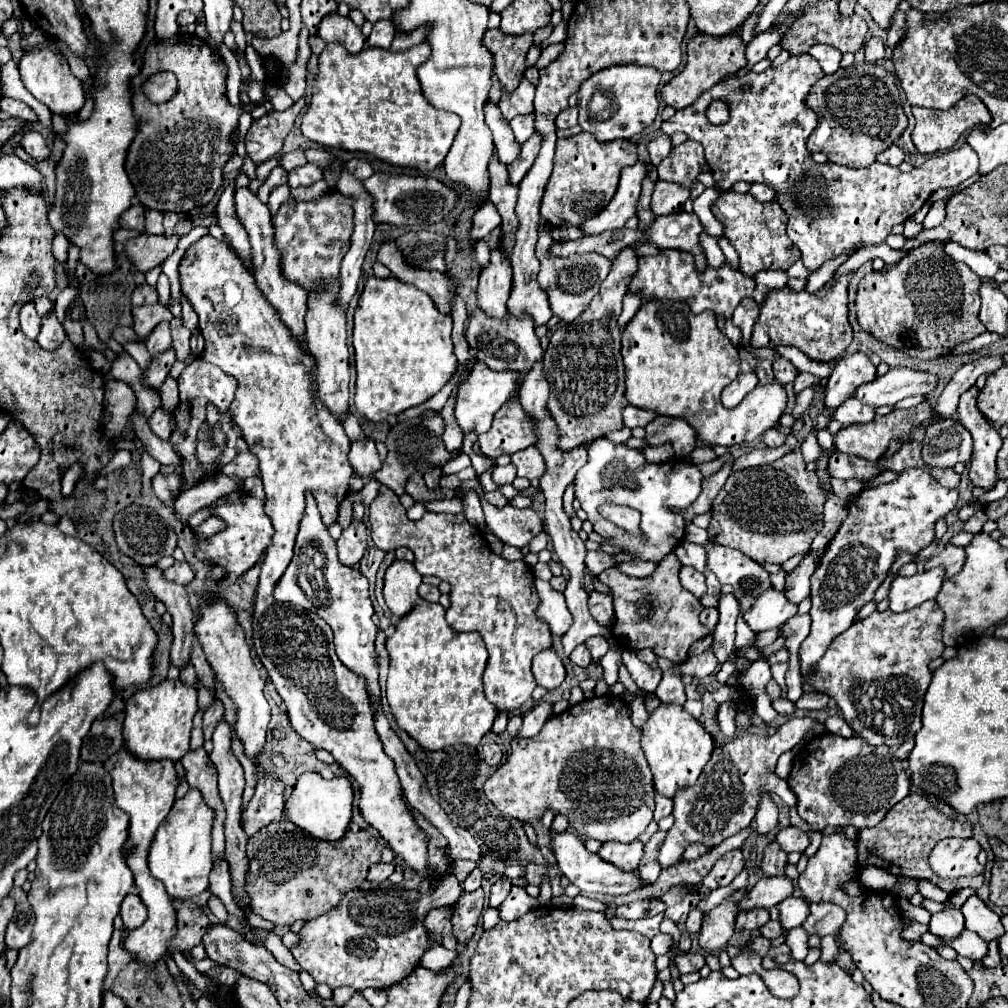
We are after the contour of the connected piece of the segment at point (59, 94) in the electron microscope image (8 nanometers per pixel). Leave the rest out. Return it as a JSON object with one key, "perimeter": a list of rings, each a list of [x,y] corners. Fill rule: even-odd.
{"perimeter":[[[45,48],[45,50],[37,50],[31,54],[23,54],[19,60],[19,70],[21,70],[21,80],[25,84],[25,88],[39,100],[43,102],[53,114],[59,116],[73,116],[77,114],[83,104],[85,104],[85,90],[79,78],[75,78],[69,70],[67,58]]]}

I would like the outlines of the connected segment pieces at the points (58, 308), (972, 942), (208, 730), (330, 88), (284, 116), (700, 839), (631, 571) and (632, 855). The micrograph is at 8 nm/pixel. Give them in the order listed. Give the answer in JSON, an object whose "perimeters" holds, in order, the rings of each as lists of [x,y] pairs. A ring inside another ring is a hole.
{"perimeters":[[[[67,286],[62,293],[60,293],[55,301],[55,312],[57,318],[61,324],[64,321],[66,307],[76,296],[76,290],[70,286]]],[[[963,930],[957,940],[945,940],[945,944],[951,946],[959,956],[971,958],[973,962],[983,960],[983,956],[987,954],[987,942],[983,942],[975,932],[969,930]]],[[[215,700],[207,712],[203,714],[203,736],[205,740],[211,740],[211,734],[213,734],[213,728],[217,726],[217,722],[223,718],[223,704],[221,700]]],[[[427,42],[409,48],[409,52],[393,52],[367,46],[357,56],[349,54],[343,44],[327,44],[319,54],[319,72],[315,78],[309,110],[301,118],[303,136],[327,148],[365,152],[391,166],[413,168],[429,176],[445,160],[461,124],[457,114],[433,108],[421,92],[417,68],[429,56],[431,48]]],[[[305,98],[297,100],[291,108],[283,112],[267,112],[265,116],[253,120],[251,128],[245,134],[245,148],[255,166],[261,166],[263,162],[271,160],[273,156],[279,156],[283,148],[283,140],[289,134],[291,126],[295,124],[295,118],[305,108]]],[[[793,716],[773,736],[745,732],[725,742],[723,746],[717,746],[695,786],[677,792],[673,798],[675,824],[667,832],[659,852],[661,868],[671,868],[683,862],[683,852],[689,844],[705,844],[707,848],[715,848],[725,838],[749,828],[764,793],[775,792],[789,808],[797,806],[797,798],[793,796],[788,782],[779,780],[775,774],[775,764],[783,752],[791,750],[801,740],[807,740],[807,736],[821,736],[821,732],[827,732],[823,722],[809,716]]],[[[619,562],[619,564],[615,564],[615,568],[619,572],[623,572],[625,576],[645,578],[645,576],[653,574],[653,570],[657,568],[657,564],[653,564],[653,562]]],[[[639,840],[631,844],[621,842],[603,842],[603,846],[597,852],[603,860],[623,868],[623,870],[635,870],[639,864],[639,858],[643,856],[643,844]]]]}

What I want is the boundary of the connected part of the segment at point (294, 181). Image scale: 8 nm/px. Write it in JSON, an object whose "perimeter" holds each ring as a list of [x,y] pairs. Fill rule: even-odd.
{"perimeter":[[[305,164],[305,166],[289,172],[289,186],[291,188],[309,186],[321,178],[323,178],[323,172],[321,172],[321,168],[317,168],[317,164]]]}

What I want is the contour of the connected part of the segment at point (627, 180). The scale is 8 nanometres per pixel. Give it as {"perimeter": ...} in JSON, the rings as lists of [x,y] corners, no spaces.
{"perimeter":[[[645,162],[625,166],[621,170],[619,188],[617,188],[613,200],[607,204],[605,210],[601,210],[599,216],[593,216],[585,224],[581,224],[581,230],[585,234],[601,234],[605,230],[615,230],[615,228],[625,226],[625,222],[637,214],[641,184],[645,178],[647,178]]]}

